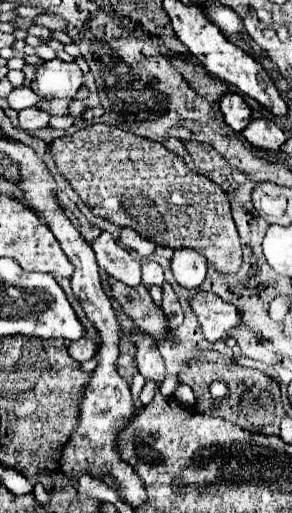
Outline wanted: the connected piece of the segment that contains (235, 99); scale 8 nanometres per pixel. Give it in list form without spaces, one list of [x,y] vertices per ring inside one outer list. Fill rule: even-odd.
[[[229,91],[221,97],[221,113],[225,117],[225,123],[233,131],[243,131],[243,127],[247,127],[247,123],[251,121],[249,105],[243,101],[241,95],[237,95],[233,91]]]

